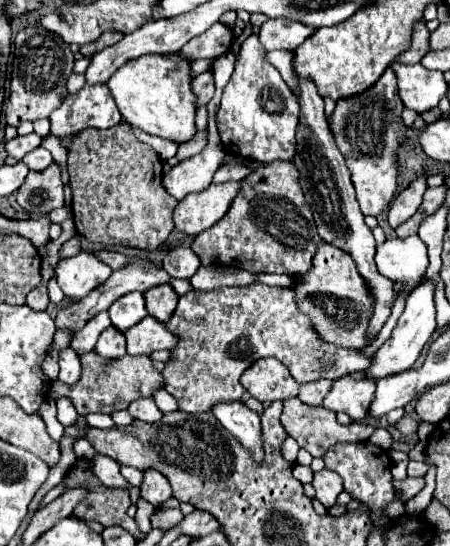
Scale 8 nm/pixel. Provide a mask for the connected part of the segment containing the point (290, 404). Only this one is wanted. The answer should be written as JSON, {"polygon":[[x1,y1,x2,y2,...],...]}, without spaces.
{"polygon":[[292,397,292,399,284,399,284,409,280,415,280,423,284,427,284,431,294,437,298,441,298,445,302,449,306,449,312,457,322,457,324,451,328,451,328,447,332,443,356,443,356,441,368,441,370,435,374,433,374,427,368,423,356,423,352,421,350,425,340,425,336,421,336,413,328,411,326,407,312,407,302,403,300,399]]}

